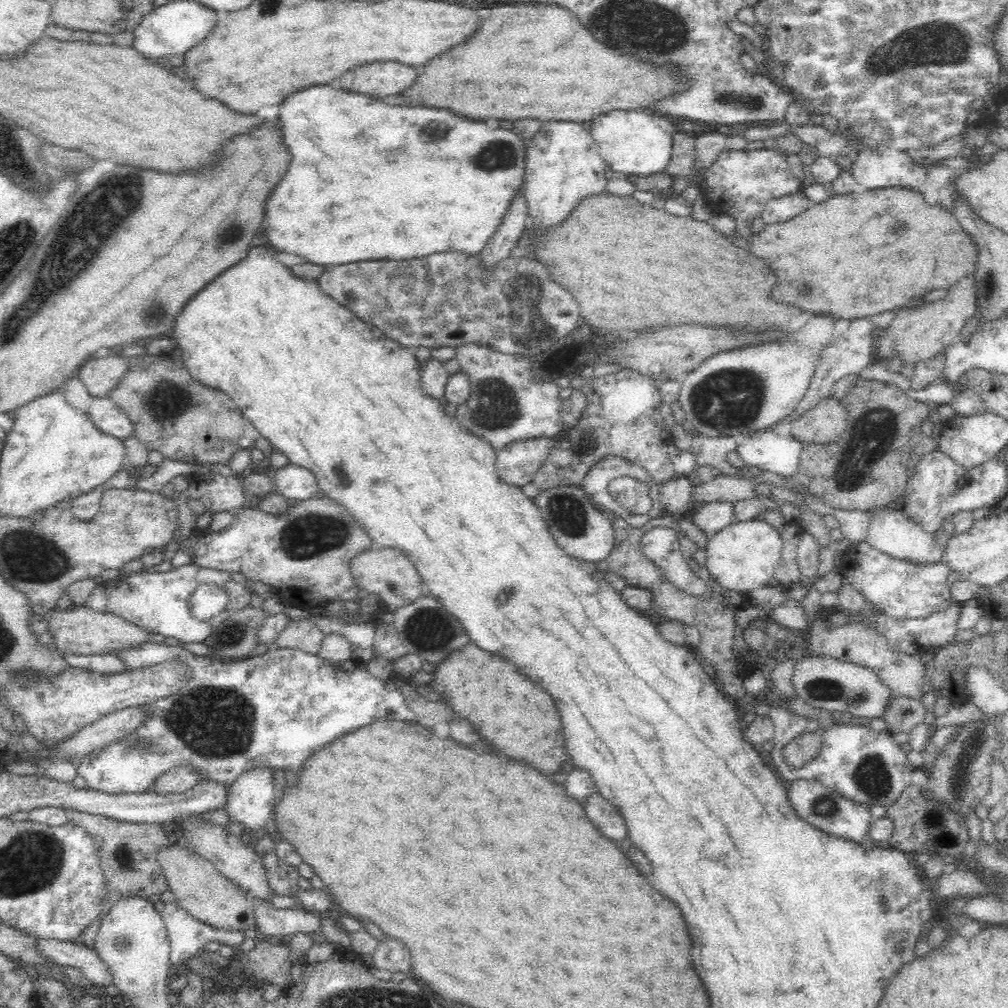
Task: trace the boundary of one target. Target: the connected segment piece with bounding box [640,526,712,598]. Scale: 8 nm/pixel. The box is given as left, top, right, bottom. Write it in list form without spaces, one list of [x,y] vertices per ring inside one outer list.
[[[656,526],[642,536],[642,554],[664,572],[666,580],[690,596],[710,598],[708,582],[704,582],[684,560],[682,544],[674,528]]]

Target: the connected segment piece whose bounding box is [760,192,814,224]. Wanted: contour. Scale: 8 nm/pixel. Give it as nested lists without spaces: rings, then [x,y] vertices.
[[[794,192],[794,194],[786,194],[780,198],[768,200],[768,204],[760,216],[762,216],[764,224],[784,222],[784,220],[798,216],[800,212],[804,212],[810,206],[814,206],[814,204],[808,200],[808,196],[804,192]]]

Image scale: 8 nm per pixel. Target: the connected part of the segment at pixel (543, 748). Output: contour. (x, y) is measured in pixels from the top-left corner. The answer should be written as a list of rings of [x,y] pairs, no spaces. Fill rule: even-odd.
[[[470,642],[436,666],[432,688],[446,700],[454,714],[470,720],[476,732],[506,756],[522,758],[546,776],[564,764],[566,750],[554,700],[518,674],[510,662]]]

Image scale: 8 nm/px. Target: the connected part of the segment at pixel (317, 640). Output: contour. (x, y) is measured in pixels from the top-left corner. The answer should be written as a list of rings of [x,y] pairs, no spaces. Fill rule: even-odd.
[[[292,620],[288,624],[288,628],[284,632],[280,632],[268,644],[268,648],[270,648],[270,652],[284,650],[284,648],[298,648],[302,652],[308,652],[308,654],[316,656],[324,638],[326,638],[326,634],[322,632],[322,628],[318,628],[310,620]]]

